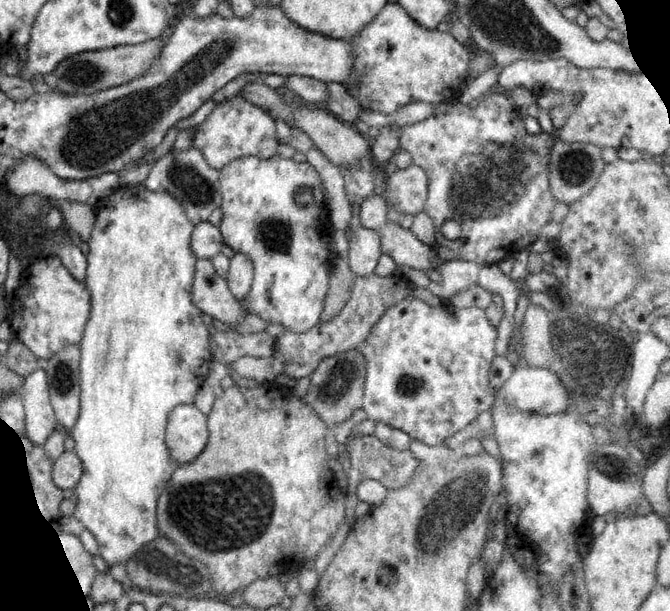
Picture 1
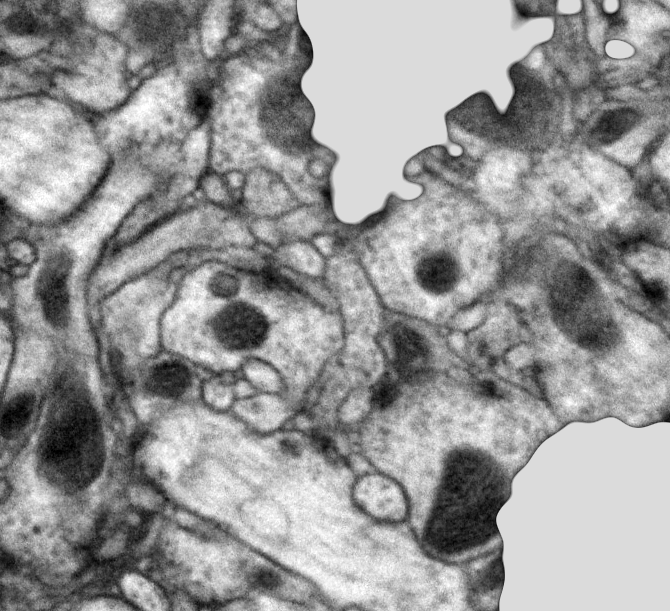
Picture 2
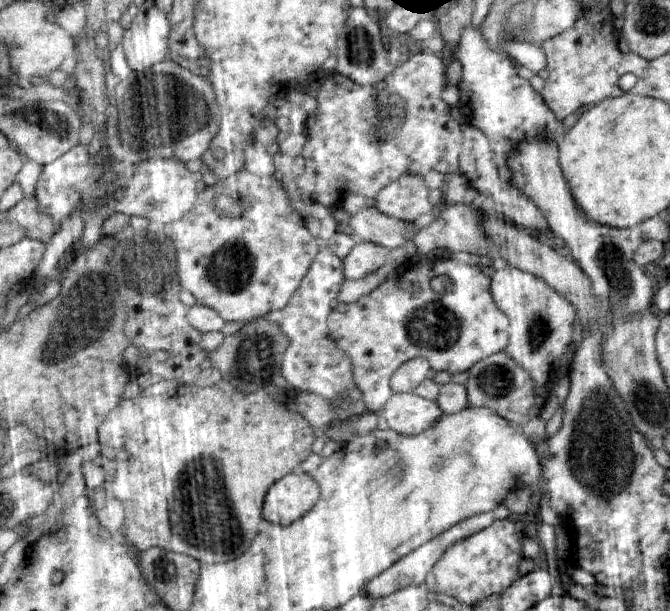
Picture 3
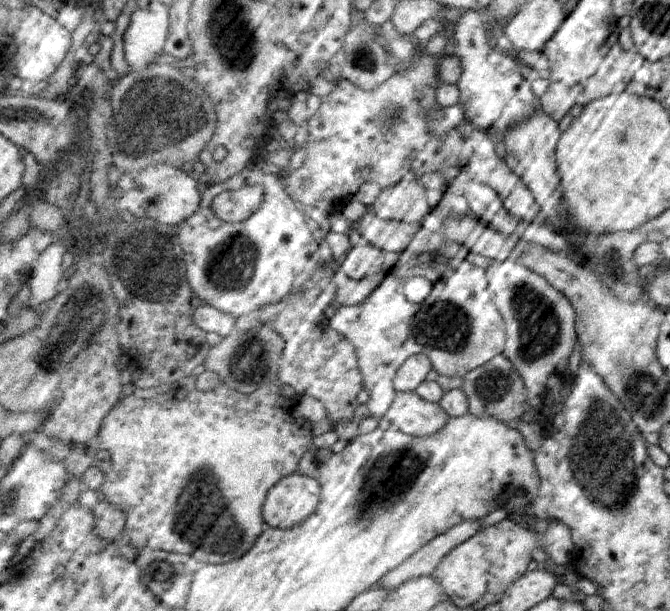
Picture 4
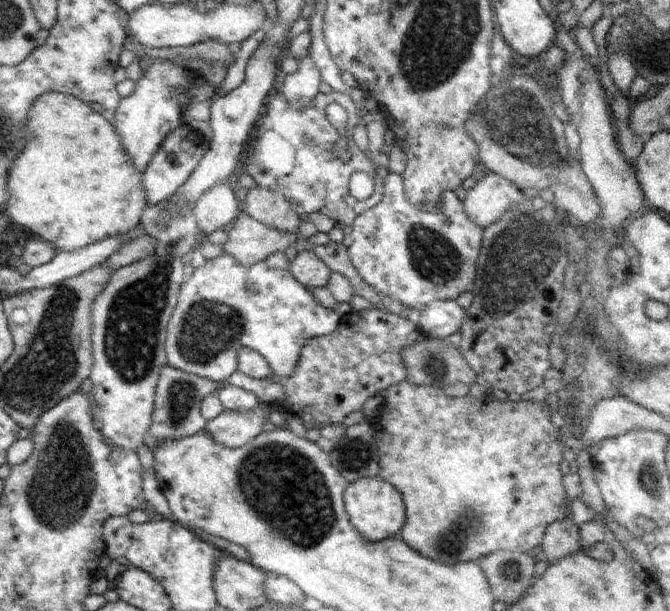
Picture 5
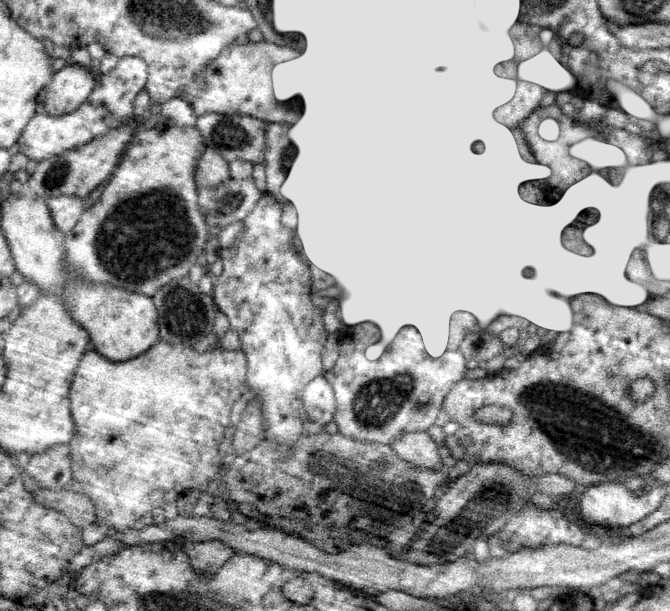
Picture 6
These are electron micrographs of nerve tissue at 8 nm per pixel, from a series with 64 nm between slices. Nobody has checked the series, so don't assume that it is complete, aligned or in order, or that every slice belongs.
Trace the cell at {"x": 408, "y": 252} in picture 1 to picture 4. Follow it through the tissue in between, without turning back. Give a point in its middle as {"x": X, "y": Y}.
{"x": 389, "y": 236}

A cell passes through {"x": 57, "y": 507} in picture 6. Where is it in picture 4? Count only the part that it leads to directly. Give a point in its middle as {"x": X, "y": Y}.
{"x": 109, "y": 523}

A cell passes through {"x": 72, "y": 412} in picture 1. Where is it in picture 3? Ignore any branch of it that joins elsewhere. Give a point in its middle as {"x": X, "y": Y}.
{"x": 410, "y": 571}

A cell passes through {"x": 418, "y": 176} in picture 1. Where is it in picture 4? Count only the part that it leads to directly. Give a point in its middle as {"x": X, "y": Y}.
{"x": 407, "y": 201}

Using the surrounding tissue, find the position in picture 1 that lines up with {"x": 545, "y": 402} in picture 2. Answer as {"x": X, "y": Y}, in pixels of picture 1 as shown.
{"x": 344, "y": 536}

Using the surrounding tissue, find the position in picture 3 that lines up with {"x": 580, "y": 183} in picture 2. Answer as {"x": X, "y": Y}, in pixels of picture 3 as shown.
{"x": 89, "y": 183}

